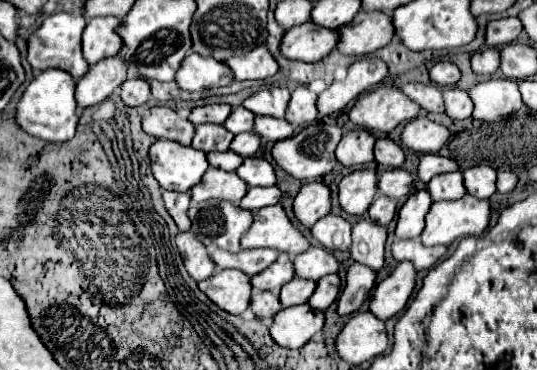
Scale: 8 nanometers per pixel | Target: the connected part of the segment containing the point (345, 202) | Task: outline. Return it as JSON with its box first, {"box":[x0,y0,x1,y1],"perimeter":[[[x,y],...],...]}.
{"box":[339,168,379,214],"perimeter":[[[371,168],[355,170],[339,182],[339,204],[349,214],[365,214],[371,206],[379,186],[377,186],[377,172]]]}

